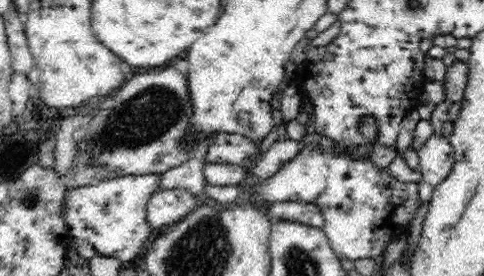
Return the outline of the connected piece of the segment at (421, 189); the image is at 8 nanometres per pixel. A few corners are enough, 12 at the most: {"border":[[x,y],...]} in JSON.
{"border":[[432,135],[417,153],[417,199],[430,201],[450,176],[449,139]]}

